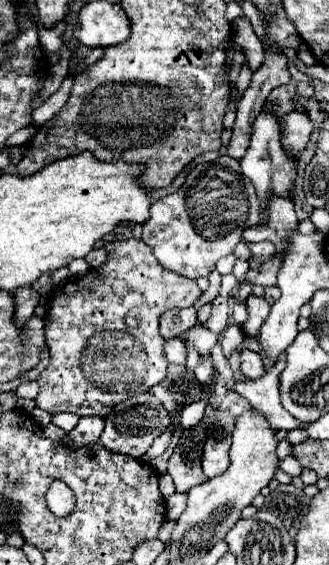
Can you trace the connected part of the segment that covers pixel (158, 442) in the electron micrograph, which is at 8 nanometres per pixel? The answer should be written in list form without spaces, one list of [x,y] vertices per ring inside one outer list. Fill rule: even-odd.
[[[169,429],[161,435],[161,437],[157,437],[155,441],[153,441],[153,445],[149,447],[149,453],[145,453],[145,457],[141,459],[141,461],[145,461],[145,463],[151,463],[155,457],[159,457],[167,447],[169,447]]]

